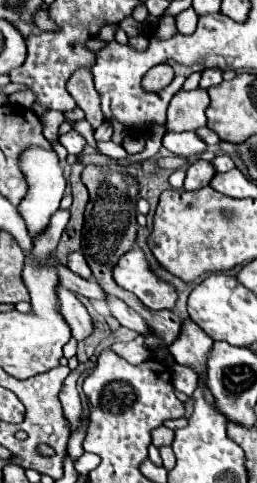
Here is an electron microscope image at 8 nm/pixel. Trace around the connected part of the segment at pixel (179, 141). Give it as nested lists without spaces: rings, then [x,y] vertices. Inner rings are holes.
[[[167,132],[163,136],[163,146],[183,158],[199,156],[207,150],[207,144],[195,132]]]

